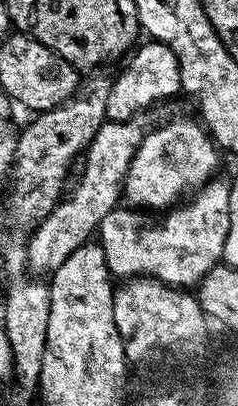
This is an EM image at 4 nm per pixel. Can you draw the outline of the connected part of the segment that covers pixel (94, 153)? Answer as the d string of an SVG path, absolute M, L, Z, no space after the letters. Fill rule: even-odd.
M138 118L111 120L100 126L96 138L92 138L90 147L84 153L86 165L82 168L82 177L78 180L74 196L67 195L59 200L52 214L31 231L34 233L30 236L30 244L25 245L26 263L31 273L55 272L77 248L97 233L102 219L114 211L120 200L120 189L126 179L126 171L130 169L132 158L142 144L144 127L142 128L140 121Z

